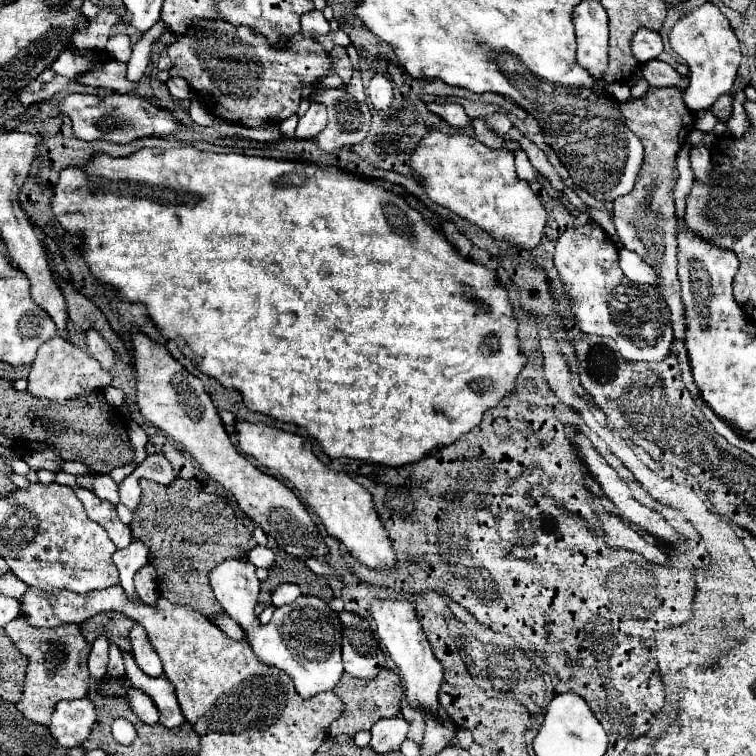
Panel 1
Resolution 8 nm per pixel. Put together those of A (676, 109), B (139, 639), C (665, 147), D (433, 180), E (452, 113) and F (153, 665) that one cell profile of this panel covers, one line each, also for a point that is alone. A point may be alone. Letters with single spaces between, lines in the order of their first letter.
A C
B F
D
E

